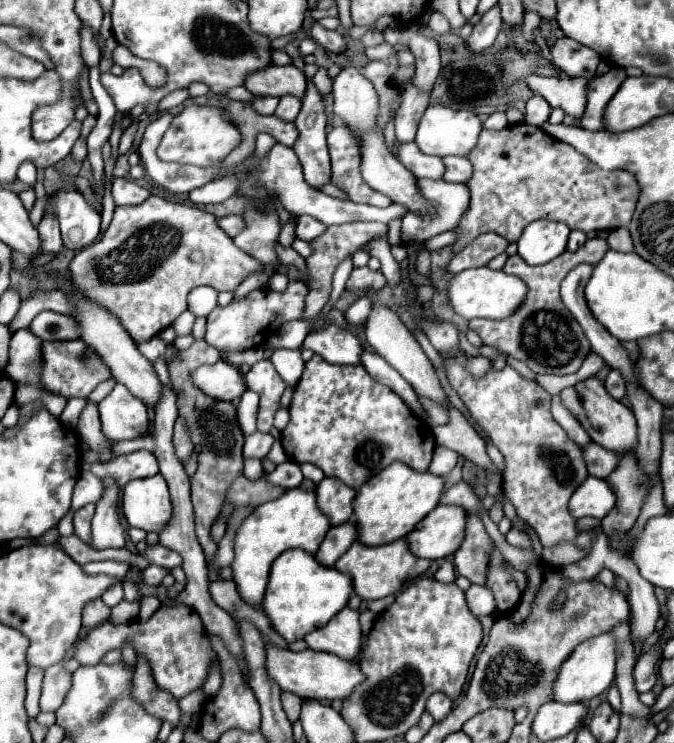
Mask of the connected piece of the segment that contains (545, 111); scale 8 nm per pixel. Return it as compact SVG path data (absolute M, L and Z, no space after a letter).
M533 95L527 101L527 111L525 111L525 123L533 123L535 127L539 127L543 121L549 119L551 107L549 103L541 97L541 95Z

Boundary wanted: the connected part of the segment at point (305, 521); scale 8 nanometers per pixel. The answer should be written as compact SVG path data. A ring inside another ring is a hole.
M299 487L289 489L279 499L257 507L237 527L233 539L235 559L231 563L231 569L241 599L249 605L259 605L265 595L271 563L287 549L303 549L313 555L329 527L329 519L325 519L325 515L319 511L313 491L301 491Z

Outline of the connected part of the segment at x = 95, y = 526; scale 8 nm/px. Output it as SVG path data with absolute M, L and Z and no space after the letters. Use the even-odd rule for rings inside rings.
M105 479L107 491L103 499L97 503L97 511L91 523L91 547L93 549L123 549L125 547L125 533L117 519L117 497L119 487Z

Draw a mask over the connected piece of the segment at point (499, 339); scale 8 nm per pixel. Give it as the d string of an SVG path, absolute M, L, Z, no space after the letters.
M601 237L587 239L577 251L565 251L557 259L553 259L547 265L527 265L519 255L513 255L507 259L503 271L509 275L515 275L523 279L529 287L529 295L525 303L503 321L489 321L489 319L473 319L469 321L469 329L473 329L485 345L493 345L507 355L523 361L531 371L539 375L571 375L577 373L583 365L585 357L593 351L589 339L581 331L581 325L573 319L573 315L567 311L567 307L561 303L559 297L559 283L563 277L577 267L583 261L599 261L605 251L609 249L607 241Z

